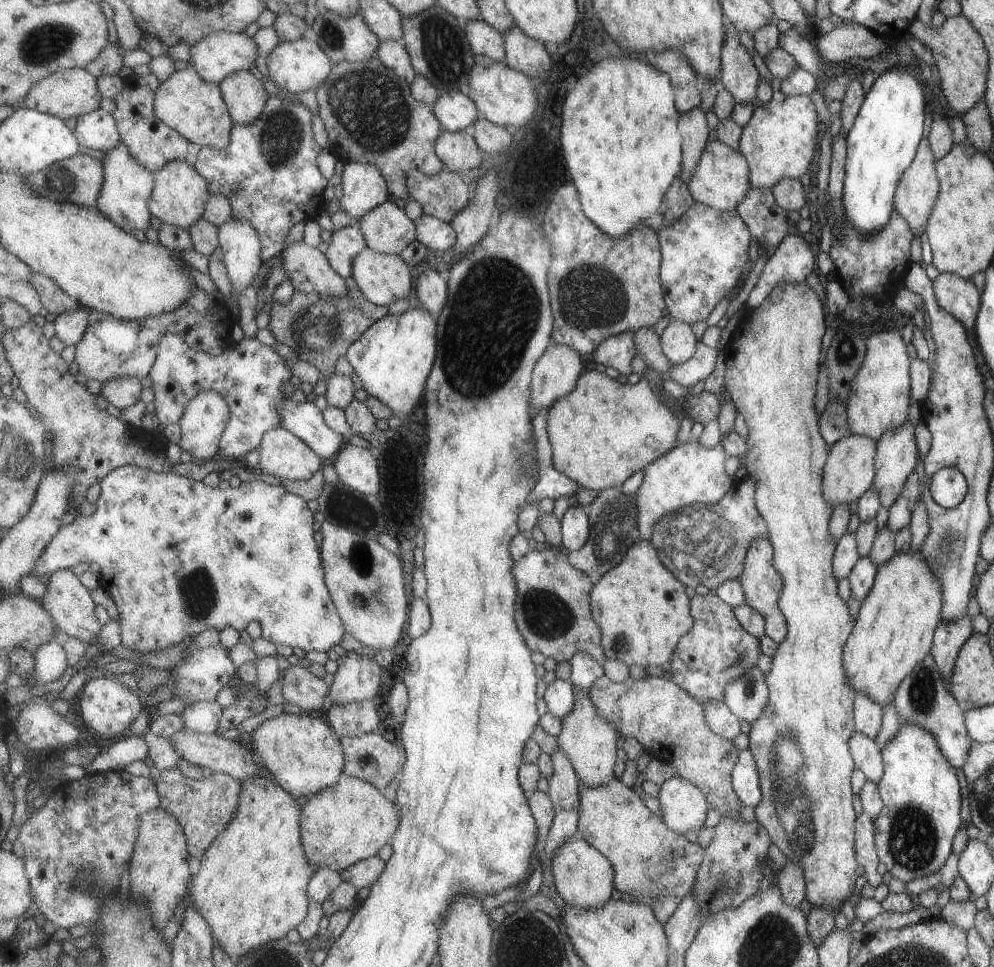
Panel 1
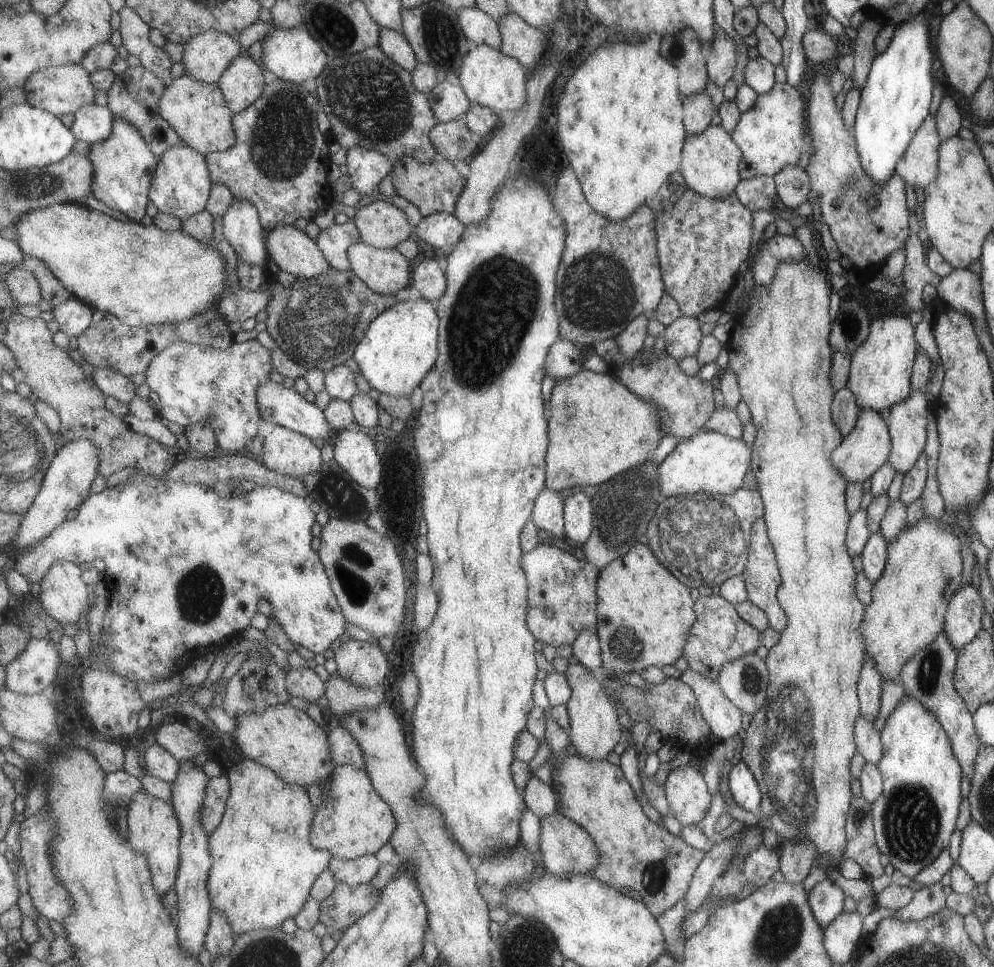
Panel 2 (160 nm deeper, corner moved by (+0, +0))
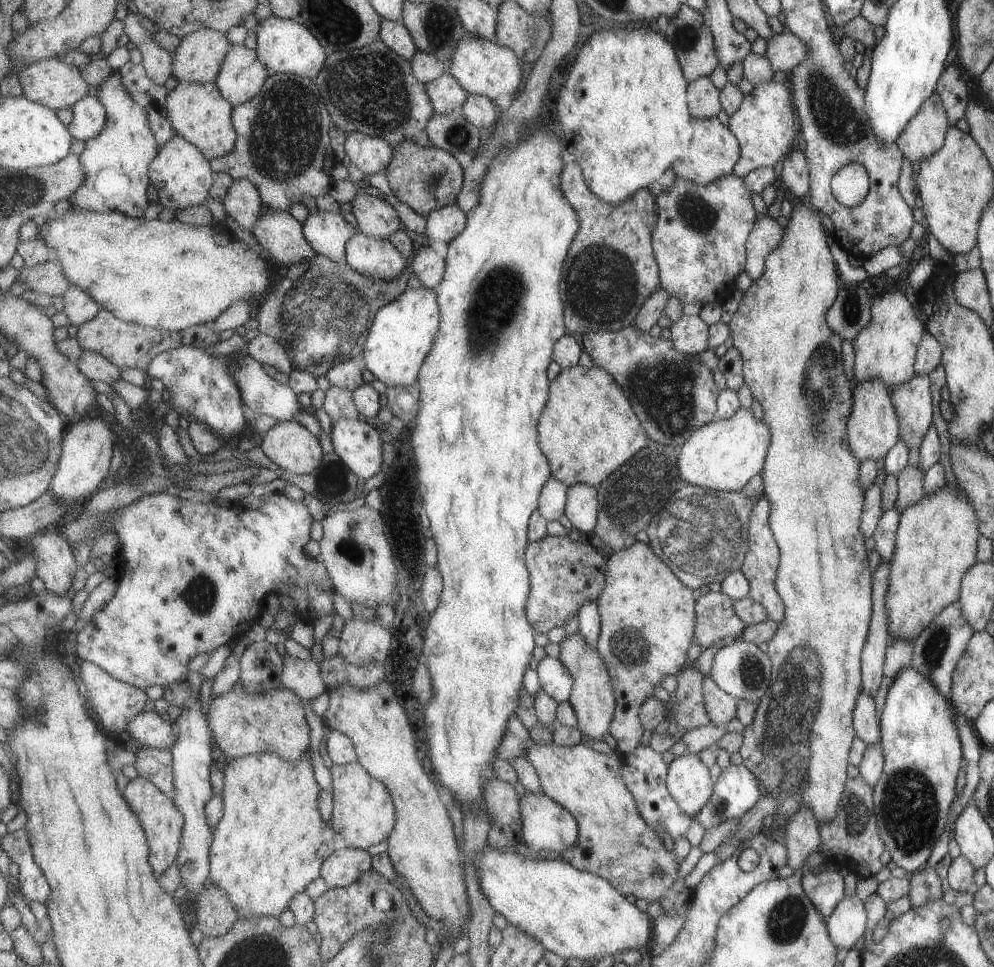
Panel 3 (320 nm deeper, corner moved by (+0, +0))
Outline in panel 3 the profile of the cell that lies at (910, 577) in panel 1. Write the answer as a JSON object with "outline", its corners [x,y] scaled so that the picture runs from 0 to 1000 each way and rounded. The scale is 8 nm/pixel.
{"outline":[[[949,502],[905,529],[890,613],[894,661],[921,662],[945,632],[965,616],[968,598],[981,581],[983,533],[970,507]]]}

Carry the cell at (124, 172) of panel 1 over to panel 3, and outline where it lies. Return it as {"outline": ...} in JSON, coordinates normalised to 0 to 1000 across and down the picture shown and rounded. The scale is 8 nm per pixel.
{"outline":[[[114,73],[98,91],[98,100],[106,109],[108,128],[104,137],[86,147],[82,165],[87,188],[70,205],[70,213],[90,218],[120,218],[136,225],[146,223],[150,213],[148,196],[153,190],[151,172],[162,150],[155,140],[148,113],[142,110],[124,87],[124,78]]]}

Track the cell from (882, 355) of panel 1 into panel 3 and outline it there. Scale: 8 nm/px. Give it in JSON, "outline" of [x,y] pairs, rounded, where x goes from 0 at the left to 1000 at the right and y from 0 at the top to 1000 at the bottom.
{"outline":[[[894,296],[885,306],[876,308],[874,333],[856,353],[859,362],[858,390],[862,396],[883,391],[896,401],[913,394],[919,388],[919,368],[924,362],[929,335],[925,333],[926,329],[921,329],[916,314],[906,301],[902,296]]]}

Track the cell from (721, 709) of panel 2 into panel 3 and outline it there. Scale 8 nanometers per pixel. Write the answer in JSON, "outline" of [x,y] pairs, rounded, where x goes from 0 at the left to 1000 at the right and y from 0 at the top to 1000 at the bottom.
{"outline":[[[713,697],[706,703],[706,721],[715,749],[725,751],[739,741],[740,722],[727,716]]]}

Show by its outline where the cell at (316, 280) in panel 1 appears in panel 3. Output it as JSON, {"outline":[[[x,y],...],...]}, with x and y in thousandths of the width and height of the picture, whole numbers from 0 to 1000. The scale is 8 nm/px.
{"outline":[[[268,216],[253,242],[286,278],[303,270],[311,273],[319,263],[307,244],[305,229],[299,228],[292,217]]]}

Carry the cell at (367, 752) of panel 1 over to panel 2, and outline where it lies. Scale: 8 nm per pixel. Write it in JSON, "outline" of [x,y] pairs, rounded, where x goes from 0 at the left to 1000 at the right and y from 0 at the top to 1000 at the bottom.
{"outline":[[[345,750],[332,758],[332,775],[339,791],[355,791],[368,796],[368,786],[361,766]]]}

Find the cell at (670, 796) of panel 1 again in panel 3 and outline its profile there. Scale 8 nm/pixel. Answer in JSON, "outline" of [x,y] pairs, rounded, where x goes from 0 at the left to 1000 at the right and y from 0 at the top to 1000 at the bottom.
{"outline":[[[688,778],[674,788],[670,815],[682,835],[697,846],[713,827],[718,813],[705,784],[699,779]]]}

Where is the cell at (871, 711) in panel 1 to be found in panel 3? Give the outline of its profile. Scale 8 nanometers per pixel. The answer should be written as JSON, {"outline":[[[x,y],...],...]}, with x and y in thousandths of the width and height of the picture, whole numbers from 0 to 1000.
{"outline":[[[886,580],[876,598],[879,600],[877,612],[878,635],[875,641],[875,656],[867,672],[867,710],[868,718],[878,721],[887,700],[889,674],[893,667],[892,630],[890,613],[893,609],[895,582]]]}

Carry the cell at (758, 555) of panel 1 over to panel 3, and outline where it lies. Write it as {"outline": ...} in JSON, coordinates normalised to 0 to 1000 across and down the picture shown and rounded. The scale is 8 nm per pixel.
{"outline":[[[767,511],[762,513],[762,515],[763,517],[760,519],[754,534],[754,569],[744,588],[753,600],[753,617],[760,623],[766,624],[771,631],[773,639],[783,645],[790,635],[790,626],[788,625],[787,617],[784,616],[779,605],[786,572],[783,570],[782,559],[779,557],[774,543],[774,519],[772,519],[772,514]]]}

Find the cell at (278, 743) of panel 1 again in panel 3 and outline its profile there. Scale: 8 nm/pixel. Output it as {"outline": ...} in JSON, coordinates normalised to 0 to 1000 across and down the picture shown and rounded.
{"outline":[[[238,704],[225,719],[212,720],[208,739],[214,767],[234,785],[273,778],[291,788],[299,788],[312,780],[313,769],[313,751],[303,724],[304,721],[288,710],[279,711],[273,717],[254,719]]]}

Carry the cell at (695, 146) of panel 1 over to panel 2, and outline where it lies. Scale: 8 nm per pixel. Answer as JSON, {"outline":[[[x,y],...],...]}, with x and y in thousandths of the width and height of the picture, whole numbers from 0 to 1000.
{"outline":[[[710,93],[691,99],[687,120],[691,141],[709,135],[720,124],[720,112]]]}

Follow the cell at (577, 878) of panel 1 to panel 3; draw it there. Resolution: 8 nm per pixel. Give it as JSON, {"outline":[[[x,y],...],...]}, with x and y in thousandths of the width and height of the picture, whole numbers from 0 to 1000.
{"outline":[[[529,820],[521,826],[524,847],[525,869],[530,876],[531,883],[539,885],[540,881],[561,881],[564,883],[569,877],[577,876],[581,867],[581,851],[565,832],[561,832],[548,820]]]}

